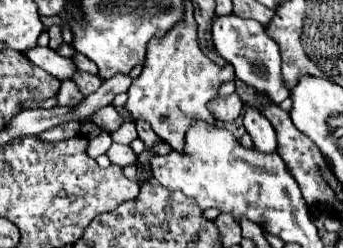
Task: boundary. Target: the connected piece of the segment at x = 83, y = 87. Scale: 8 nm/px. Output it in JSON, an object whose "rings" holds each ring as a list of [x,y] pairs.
{"rings":[[[78,71],[78,73],[72,77],[72,81],[78,85],[78,89],[80,89],[82,95],[90,95],[90,93],[94,93],[94,91],[102,85],[102,79],[100,79],[98,75],[82,73],[82,71]]]}

